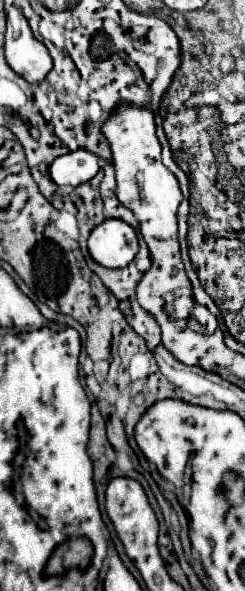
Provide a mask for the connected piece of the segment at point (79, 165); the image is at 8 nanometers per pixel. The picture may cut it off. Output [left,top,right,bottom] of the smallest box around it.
[50,150,98,186]

